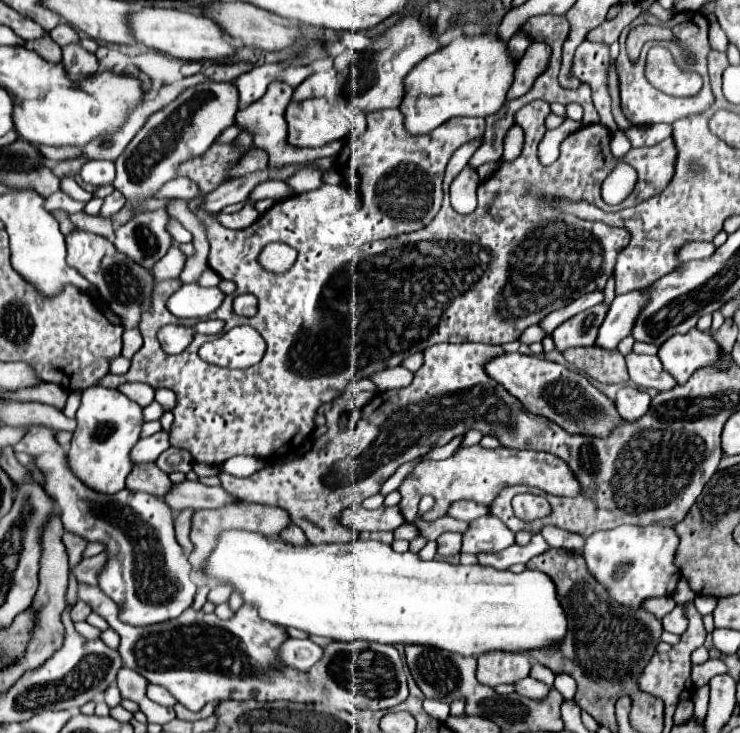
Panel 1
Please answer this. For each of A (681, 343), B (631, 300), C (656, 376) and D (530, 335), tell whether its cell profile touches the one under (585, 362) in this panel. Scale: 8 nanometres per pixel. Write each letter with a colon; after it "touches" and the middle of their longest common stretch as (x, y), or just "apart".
A: apart
B: touches (603, 348)
C: touches (627, 369)
D: apart

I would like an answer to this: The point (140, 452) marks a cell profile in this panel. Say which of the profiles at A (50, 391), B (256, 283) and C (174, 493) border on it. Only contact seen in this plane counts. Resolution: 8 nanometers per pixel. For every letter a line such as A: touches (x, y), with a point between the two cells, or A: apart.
A: apart
B: touches (169, 438)
C: apart

